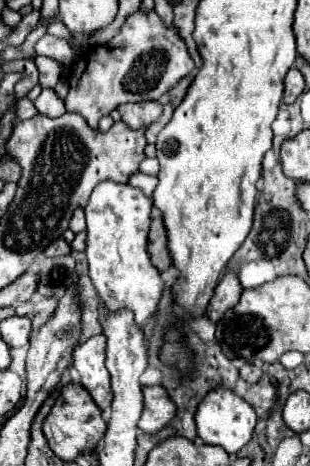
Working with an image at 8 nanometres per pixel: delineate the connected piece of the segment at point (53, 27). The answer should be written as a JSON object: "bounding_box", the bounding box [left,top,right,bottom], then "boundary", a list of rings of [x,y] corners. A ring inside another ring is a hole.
{"bounding_box":[47,21,71,43],"boundary":[[[61,21],[51,23],[51,25],[49,25],[49,29],[47,29],[47,33],[49,33],[49,35],[53,35],[53,37],[61,37],[61,39],[65,39],[65,41],[69,41],[69,43],[71,43],[71,33],[67,31],[67,27],[65,27]]]}

